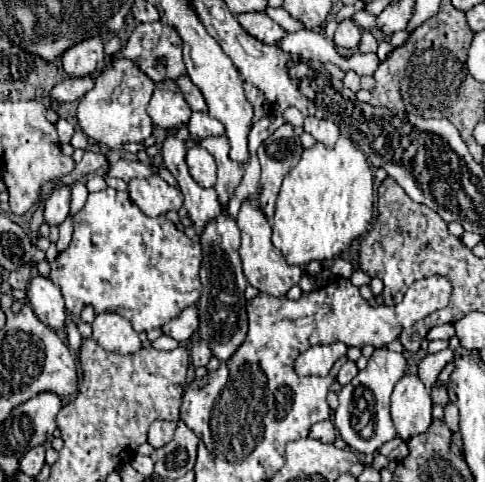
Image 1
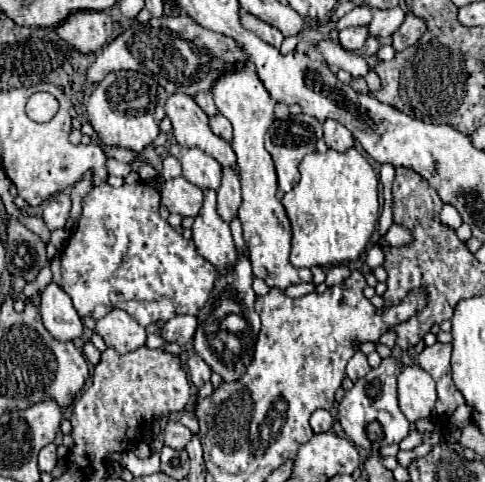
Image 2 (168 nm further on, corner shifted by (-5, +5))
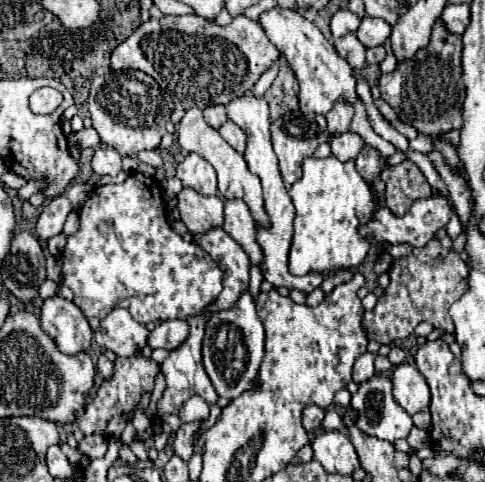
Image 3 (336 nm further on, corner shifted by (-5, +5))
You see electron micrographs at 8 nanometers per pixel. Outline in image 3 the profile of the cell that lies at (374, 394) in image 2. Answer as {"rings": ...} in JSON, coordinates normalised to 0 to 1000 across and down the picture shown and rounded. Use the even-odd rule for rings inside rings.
{"rings":[[[775,776],[771,784],[763,784],[759,793],[746,793],[738,813],[726,817],[726,834],[722,842],[738,855],[738,888],[751,900],[800,913],[800,917],[816,917],[821,909],[837,909],[841,896],[849,892],[849,867],[812,834],[808,822],[808,793],[800,780],[792,776]]]}

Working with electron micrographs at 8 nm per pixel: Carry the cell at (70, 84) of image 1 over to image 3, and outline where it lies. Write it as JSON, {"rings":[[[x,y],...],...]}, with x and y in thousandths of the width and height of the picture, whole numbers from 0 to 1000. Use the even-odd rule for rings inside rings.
{"rings":[[[338,33],[330,41],[313,37],[297,46],[276,71],[243,95],[231,112],[231,145],[293,145],[309,154],[355,203],[359,212],[371,207],[371,220],[379,228],[388,224],[412,224],[421,228],[433,216],[470,216],[482,203],[503,199],[515,191],[515,183],[528,174],[528,166],[577,120],[569,95],[548,79],[548,66],[540,54],[507,33],[482,37],[470,54],[449,54],[416,33]],[[487,100],[499,108],[499,116],[487,116]]]}

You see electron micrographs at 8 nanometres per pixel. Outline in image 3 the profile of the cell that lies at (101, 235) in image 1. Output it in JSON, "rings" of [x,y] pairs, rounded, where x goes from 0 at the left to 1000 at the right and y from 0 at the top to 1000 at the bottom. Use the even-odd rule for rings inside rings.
{"rings":[[[276,357],[252,382],[202,386],[169,423],[161,448],[165,473],[140,490],[128,519],[128,589],[148,598],[153,631],[177,660],[198,656],[210,664],[239,635],[256,635],[289,672],[388,660],[416,647],[454,610],[458,560],[429,523],[400,502],[379,502],[375,490],[351,473],[326,373]]]}

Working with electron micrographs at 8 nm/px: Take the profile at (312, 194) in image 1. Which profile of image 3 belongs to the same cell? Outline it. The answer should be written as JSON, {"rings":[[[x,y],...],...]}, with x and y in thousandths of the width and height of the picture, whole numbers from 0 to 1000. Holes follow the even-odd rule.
{"rings":[[[689,324],[668,332],[631,328],[623,340],[623,369],[598,386],[594,402],[610,427],[598,510],[598,564],[606,573],[631,573],[639,564],[676,568],[705,556],[734,556],[751,544],[763,502],[746,498],[738,469],[763,456],[771,415],[767,390],[734,357],[730,332],[701,336]]]}

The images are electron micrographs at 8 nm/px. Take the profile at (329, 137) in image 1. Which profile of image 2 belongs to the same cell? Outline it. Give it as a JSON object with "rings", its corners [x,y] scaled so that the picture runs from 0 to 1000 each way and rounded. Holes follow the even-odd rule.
{"rings":[[[693,249],[668,253],[668,290],[672,290],[676,307],[689,307],[697,315],[730,303],[730,282],[722,278],[722,270],[713,270],[713,261],[705,261]]]}

